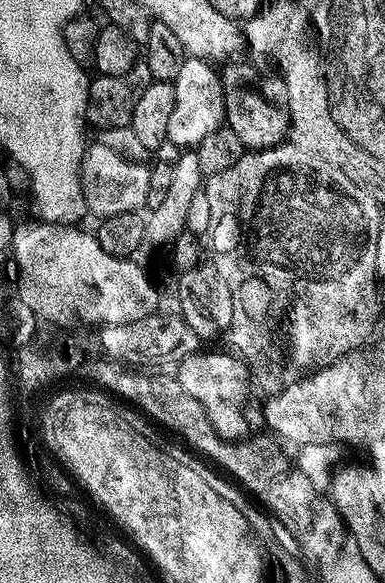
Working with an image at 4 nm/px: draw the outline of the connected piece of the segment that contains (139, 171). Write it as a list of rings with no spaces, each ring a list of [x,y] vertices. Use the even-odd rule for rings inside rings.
[[[88,145],[79,160],[79,179],[88,211],[92,215],[96,214],[99,220],[117,216],[121,212],[134,214],[142,211],[147,205],[147,194],[153,189],[151,174],[143,165],[142,161],[124,158],[113,152],[113,148]]]

